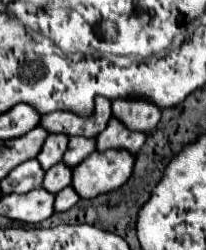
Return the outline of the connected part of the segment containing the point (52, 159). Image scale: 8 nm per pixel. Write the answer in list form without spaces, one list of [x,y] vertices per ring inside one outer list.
[[[49,135],[47,137],[47,141],[45,141],[45,145],[43,145],[43,149],[39,151],[39,157],[37,157],[39,165],[43,165],[45,171],[61,161],[63,151],[67,149],[67,141],[69,139],[65,135]]]

